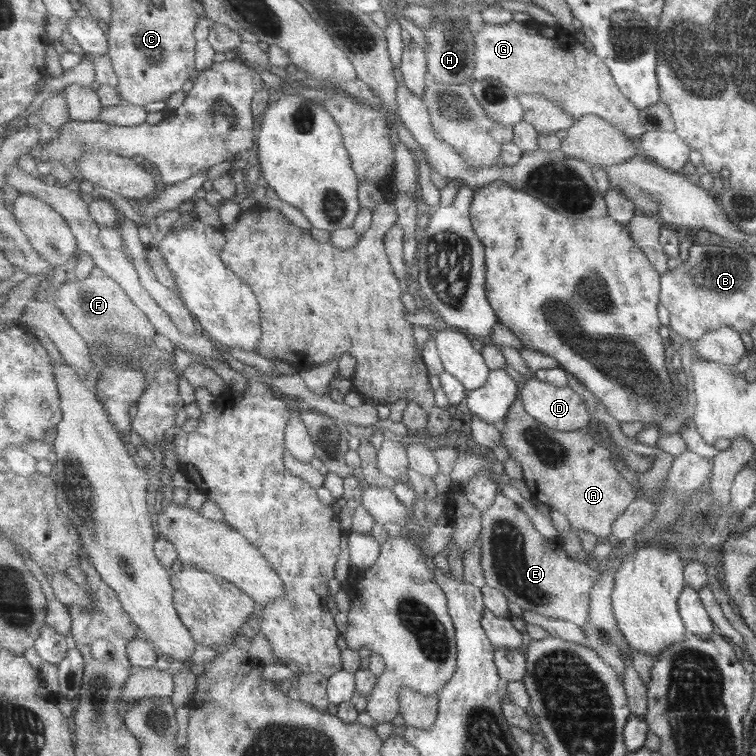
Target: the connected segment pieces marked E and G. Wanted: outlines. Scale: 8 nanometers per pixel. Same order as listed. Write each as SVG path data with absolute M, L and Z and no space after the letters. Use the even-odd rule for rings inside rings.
M499 491L494 496L489 508L480 513L480 523L481 528L478 537L480 544L479 568L481 568L485 585L496 588L505 596L507 601L514 602L524 611L536 612L577 626L586 624L589 614L589 592L598 579L597 570L570 558L561 549L559 538L555 547L549 547L549 540L533 528L527 519L527 515L513 501L501 495Z
M511 20L500 25L484 23L483 29L473 34L473 40L474 69L472 80L497 78L503 86L515 94L541 93L559 105L573 120L577 120L584 114L598 116L621 131L626 139L634 140L644 133L645 130L639 120L639 109L636 109L620 93L603 62L592 52L587 52L572 34L565 33L557 26L548 27L545 24Z

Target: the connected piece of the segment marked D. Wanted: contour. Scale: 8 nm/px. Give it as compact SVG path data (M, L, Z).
M532 377L523 383L520 399L525 414L529 414L530 418L550 430L560 432L584 430L590 421L584 400L568 386L556 387Z

